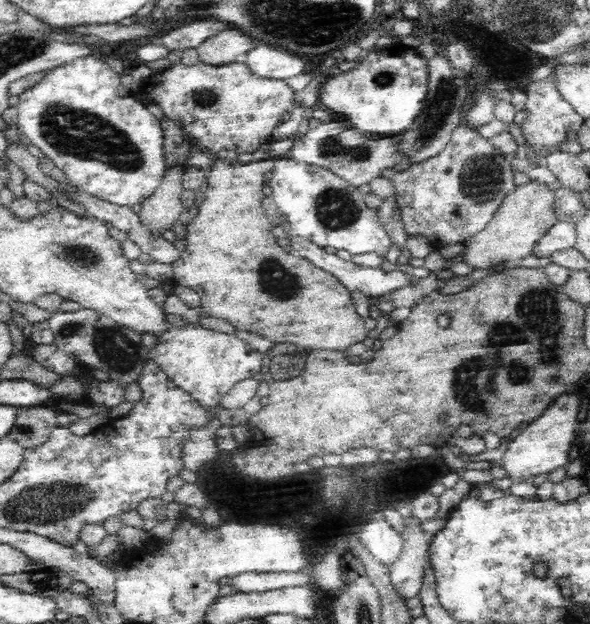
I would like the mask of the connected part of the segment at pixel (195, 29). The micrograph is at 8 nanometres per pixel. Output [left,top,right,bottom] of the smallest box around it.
[160,18,230,52]

